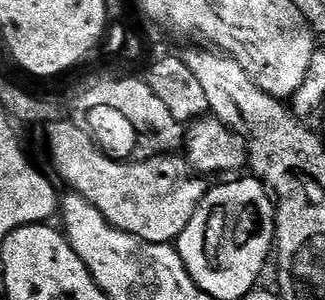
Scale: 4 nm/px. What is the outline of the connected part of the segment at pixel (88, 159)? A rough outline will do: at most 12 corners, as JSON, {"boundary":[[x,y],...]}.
{"boundary":[[45,130],[54,177],[114,230],[174,243],[207,195],[186,157]]}

